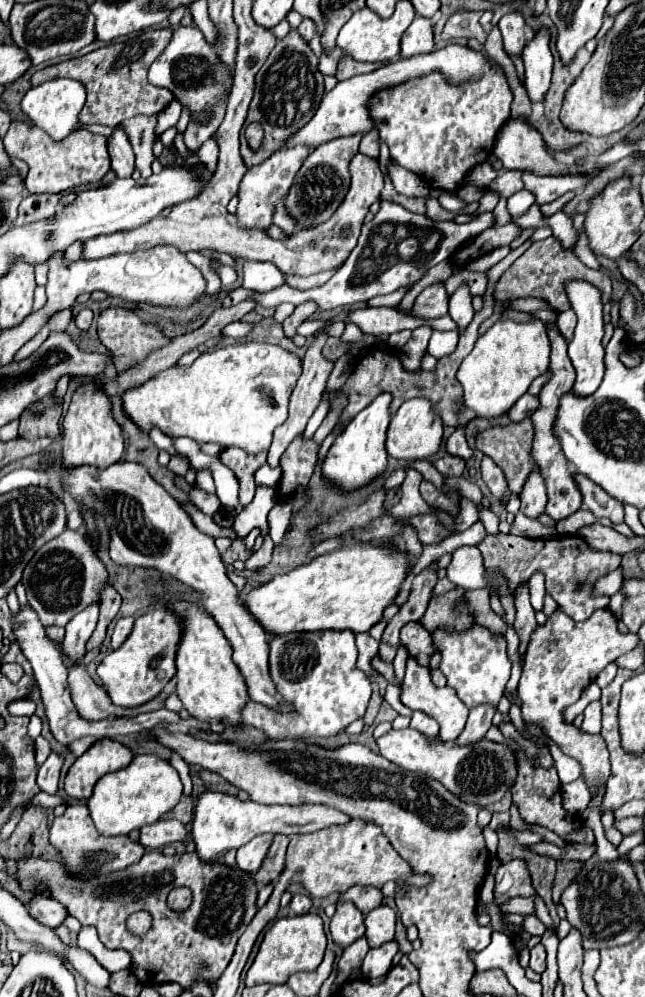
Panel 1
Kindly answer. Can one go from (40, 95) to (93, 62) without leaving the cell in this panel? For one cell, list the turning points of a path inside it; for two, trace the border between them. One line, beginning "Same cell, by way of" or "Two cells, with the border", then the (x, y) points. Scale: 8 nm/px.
Two cells, with the border (33, 87), (58, 77), (72, 78), (81, 82), (86, 88), (86, 104), (79, 114), (80, 123)

